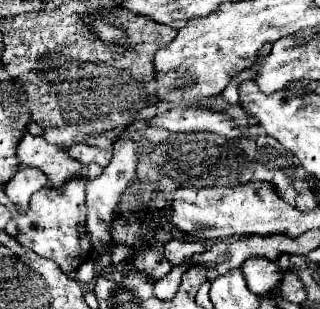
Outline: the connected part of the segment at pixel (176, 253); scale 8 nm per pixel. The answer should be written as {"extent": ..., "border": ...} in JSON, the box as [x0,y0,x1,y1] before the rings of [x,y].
{"extent":[164,238,204,266],"border":[[[172,238],[170,242],[166,242],[164,246],[164,256],[176,266],[176,264],[184,264],[184,260],[188,260],[194,254],[204,252],[204,244],[202,242],[190,242],[184,238]]]}

